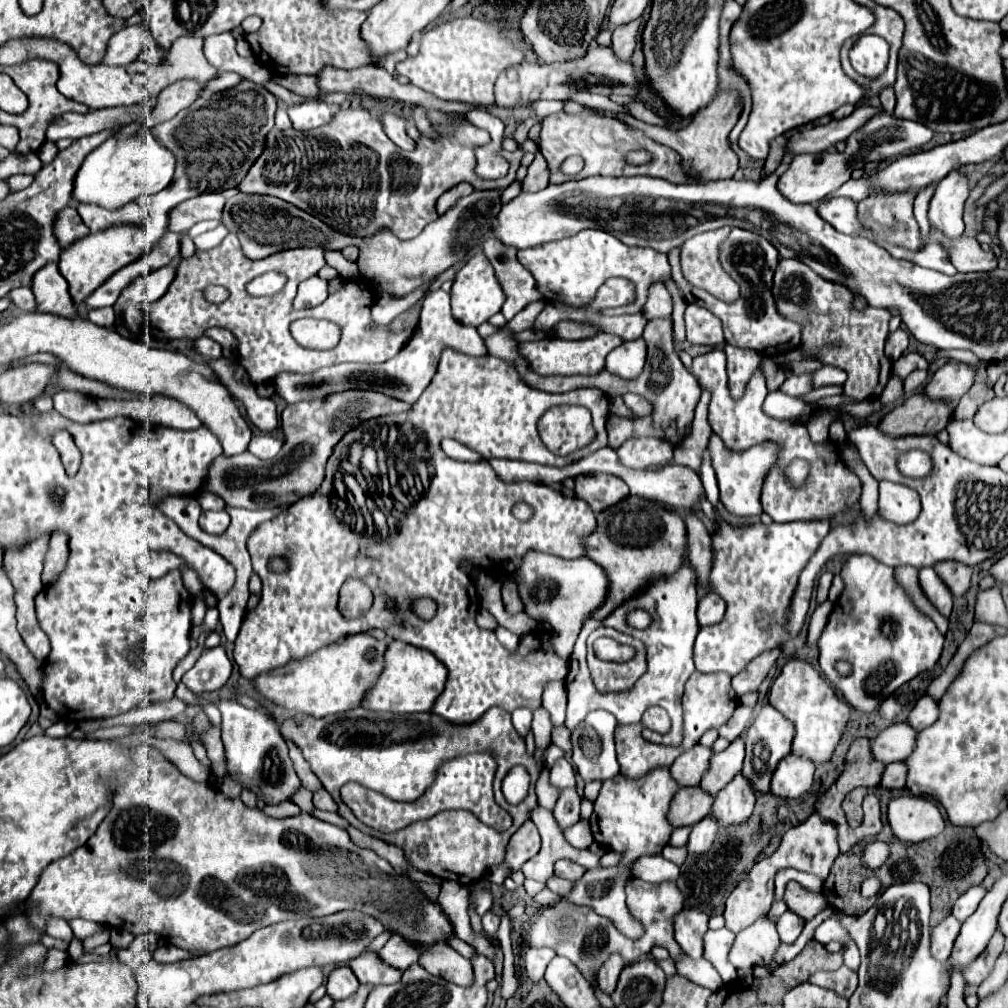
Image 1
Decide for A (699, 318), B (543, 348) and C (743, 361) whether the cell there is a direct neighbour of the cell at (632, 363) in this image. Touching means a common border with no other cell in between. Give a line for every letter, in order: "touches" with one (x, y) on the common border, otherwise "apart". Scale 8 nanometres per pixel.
A: apart
B: touches (609, 353)
C: apart

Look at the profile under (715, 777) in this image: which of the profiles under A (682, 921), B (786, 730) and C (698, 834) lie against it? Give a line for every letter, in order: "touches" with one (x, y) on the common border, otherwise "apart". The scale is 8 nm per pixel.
A: apart
B: touches (744, 754)
C: apart

